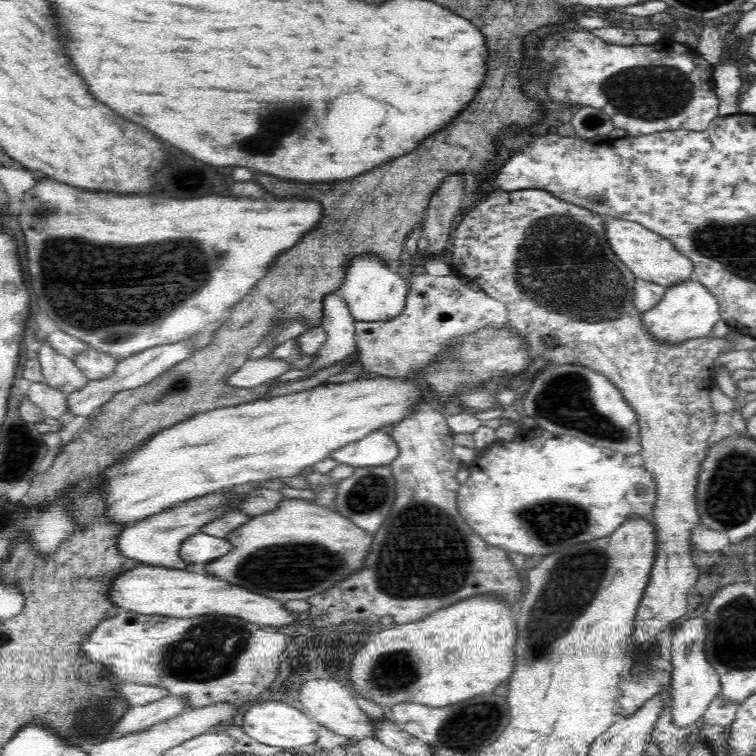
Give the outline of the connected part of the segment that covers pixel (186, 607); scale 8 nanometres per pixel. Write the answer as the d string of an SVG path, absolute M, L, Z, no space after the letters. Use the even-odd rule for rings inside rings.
M138 566L122 574L112 584L110 599L116 606L128 608L140 614L164 614L164 616L184 618L220 612L222 615L240 617L269 629L290 626L298 620L298 613L290 611L281 601L230 584L218 576L194 574L186 570L154 568L154 566Z

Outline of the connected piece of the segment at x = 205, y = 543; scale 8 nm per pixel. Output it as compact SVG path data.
M198 531L182 544L179 554L186 562L198 562L200 566L204 566L204 564L228 554L232 549L234 546L225 538L210 536L210 534Z

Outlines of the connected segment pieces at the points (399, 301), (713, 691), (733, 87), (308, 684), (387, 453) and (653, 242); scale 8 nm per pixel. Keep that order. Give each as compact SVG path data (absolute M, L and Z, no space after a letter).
M362 254L356 256L346 268L346 276L342 280L338 296L348 305L352 319L380 322L397 318L404 311L408 291L408 281L390 270L388 264L382 262L375 254Z
M701 612L692 619L681 621L672 630L672 682L670 682L670 715L672 723L687 727L702 718L708 705L720 692L722 685L716 669L706 659L706 619Z
M726 60L715 66L714 86L719 101L719 115L728 116L738 113L741 78L736 62Z
M322 678L307 680L300 685L298 694L304 712L310 714L320 725L332 730L334 734L347 738L347 742L354 744L354 742L358 743L362 738L376 737L376 725L358 707L356 697L341 681L334 682L332 679Z
M378 430L370 432L362 440L345 444L329 454L331 459L342 462L342 464L354 467L373 467L389 465L399 453L399 446L395 440Z
M612 219L604 222L604 232L612 251L637 278L668 288L689 280L694 272L694 262L690 258L674 248L667 238L644 228L641 224L630 220Z

